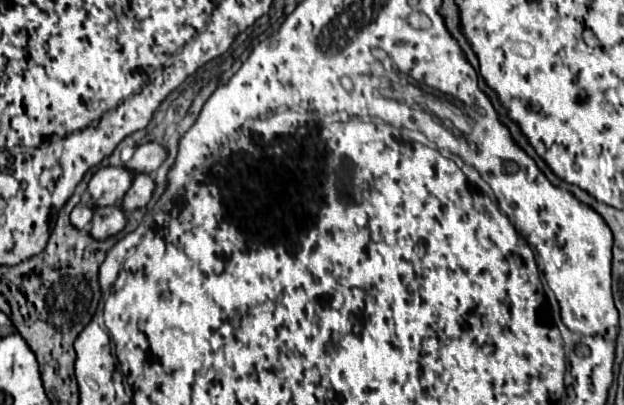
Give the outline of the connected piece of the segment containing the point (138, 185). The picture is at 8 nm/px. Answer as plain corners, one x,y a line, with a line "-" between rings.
146,173
134,175
132,187
124,195
122,209
124,211
132,211
132,209
138,209
138,207
146,207
148,201
152,199
154,189
156,189
156,183
150,179
150,175
146,175

